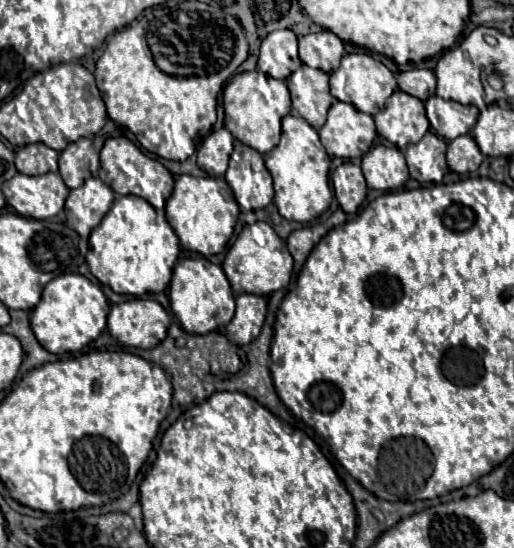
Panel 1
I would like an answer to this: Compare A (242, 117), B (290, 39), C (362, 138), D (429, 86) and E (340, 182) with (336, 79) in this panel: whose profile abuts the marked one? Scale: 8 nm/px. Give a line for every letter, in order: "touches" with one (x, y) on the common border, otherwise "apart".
A: apart
B: apart
C: touches (354, 106)
D: touches (396, 81)
E: apart

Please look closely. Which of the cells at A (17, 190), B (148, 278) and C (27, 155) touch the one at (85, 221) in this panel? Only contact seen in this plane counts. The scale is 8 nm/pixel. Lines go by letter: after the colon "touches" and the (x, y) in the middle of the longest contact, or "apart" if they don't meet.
A: touches (65, 201)
B: touches (102, 219)
C: apart

